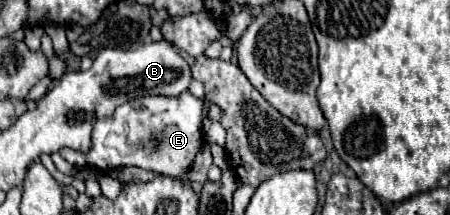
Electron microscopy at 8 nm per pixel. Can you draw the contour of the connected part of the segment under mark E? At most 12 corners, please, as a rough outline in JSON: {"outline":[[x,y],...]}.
{"outline":[[135,98],[95,122],[69,164],[183,176],[203,146],[201,100]]}

